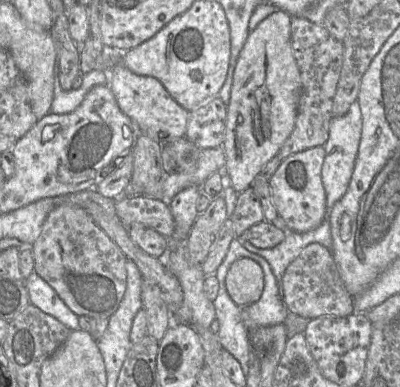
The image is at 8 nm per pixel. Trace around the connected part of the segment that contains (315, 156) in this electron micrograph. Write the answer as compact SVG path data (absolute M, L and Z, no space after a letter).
M317 146L282 160L269 182L280 217L278 223L274 224L299 233L312 231L320 226L326 214L326 193L322 181L325 156L324 146Z

